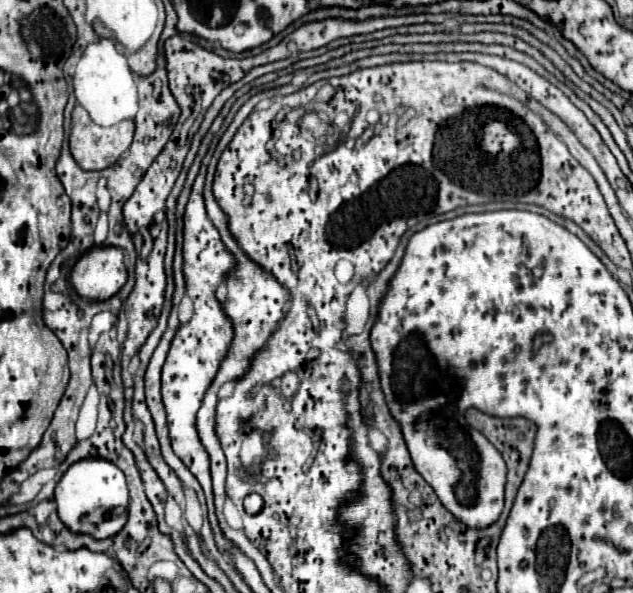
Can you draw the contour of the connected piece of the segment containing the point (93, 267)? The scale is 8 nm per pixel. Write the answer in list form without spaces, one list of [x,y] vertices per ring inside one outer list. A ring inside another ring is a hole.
[[[93,246],[71,272],[71,284],[79,292],[79,296],[87,296],[89,300],[107,300],[119,292],[119,288],[127,282],[127,268],[123,264],[123,252],[117,246]]]

